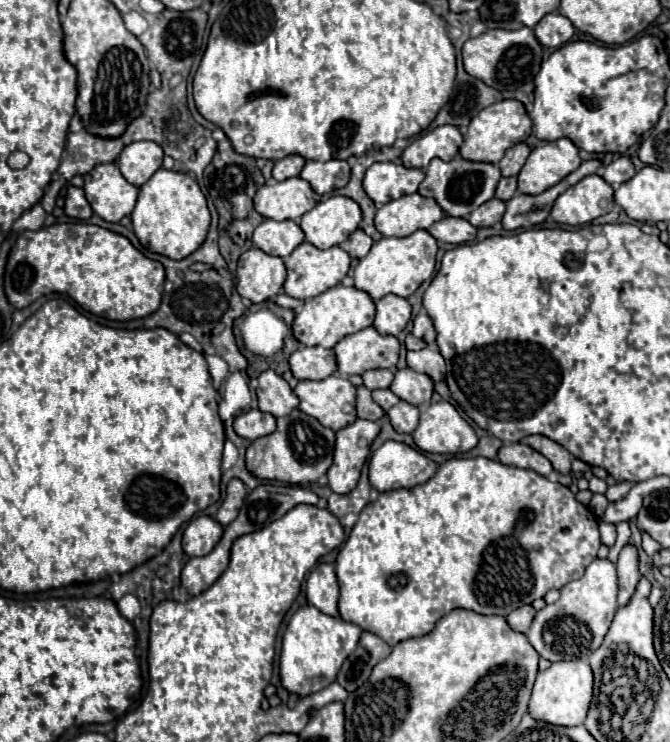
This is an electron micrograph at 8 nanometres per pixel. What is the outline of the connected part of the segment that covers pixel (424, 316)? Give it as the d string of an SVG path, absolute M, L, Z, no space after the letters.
M420 309L420 313L416 315L414 319L414 329L412 329L412 335L418 337L418 339L424 339L432 349L436 347L436 333L434 333L434 325L432 325L432 319L428 317L428 313L424 309Z

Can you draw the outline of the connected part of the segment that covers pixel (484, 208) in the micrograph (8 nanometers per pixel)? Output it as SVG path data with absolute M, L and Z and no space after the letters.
M496 197L486 201L484 205L480 205L474 213L470 213L470 223L474 227L490 227L494 223L498 223L504 215L504 201L498 201Z

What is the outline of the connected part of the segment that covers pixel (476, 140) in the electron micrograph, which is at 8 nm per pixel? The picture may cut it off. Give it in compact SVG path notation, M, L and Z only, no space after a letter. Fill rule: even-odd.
M514 99L498 101L486 109L482 109L470 121L468 133L464 135L464 143L460 147L460 155L470 161L486 161L486 163L496 165L504 157L506 149L520 143L520 141L526 141L530 131L532 131L532 121L520 101L514 101Z

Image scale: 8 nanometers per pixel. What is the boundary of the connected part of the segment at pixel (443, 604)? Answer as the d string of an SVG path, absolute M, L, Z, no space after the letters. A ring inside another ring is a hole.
M454 457L454 459L448 459L444 465L440 465L436 475L430 481L410 487L410 489L394 489L394 491L380 493L380 497L374 503L370 503L370 505L366 505L366 509L362 509L352 533L348 535L348 539L342 545L338 559L336 559L336 575L338 575L338 583L340 583L338 611L344 621L354 623L364 631L370 631L370 633L382 637L390 647L394 647L396 643L400 643L404 639L422 637L422 635L430 633L440 617L444 617L446 613L450 613L452 609L458 609L458 607L472 609L482 615L506 617L510 611L514 611L522 605L528 605L538 597L544 597L546 591L562 589L566 583L582 577L582 573L586 571L586 565L590 565L590 561L596 559L598 547L600 547L600 533L598 533L596 517L586 505L576 501L574 493L568 487L564 487L560 483L552 483L550 479L546 479L530 469L510 467L510 465L504 465L496 459Z

